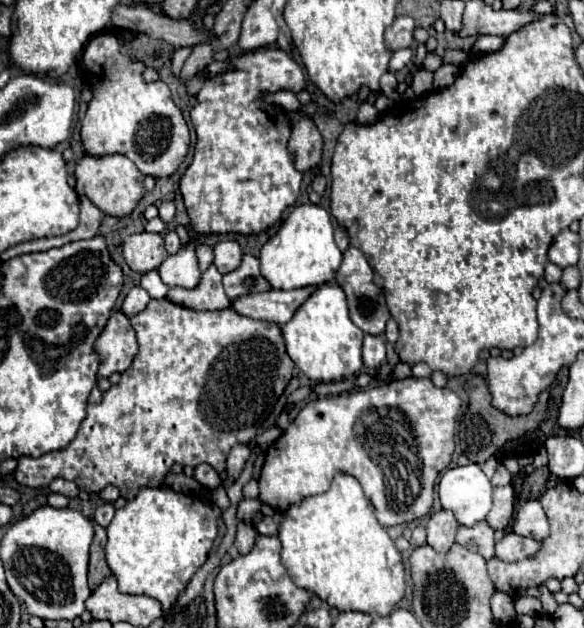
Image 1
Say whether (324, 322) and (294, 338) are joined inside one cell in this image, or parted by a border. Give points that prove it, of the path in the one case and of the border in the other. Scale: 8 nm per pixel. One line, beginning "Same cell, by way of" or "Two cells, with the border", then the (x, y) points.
Same cell, by way of (292, 327)

